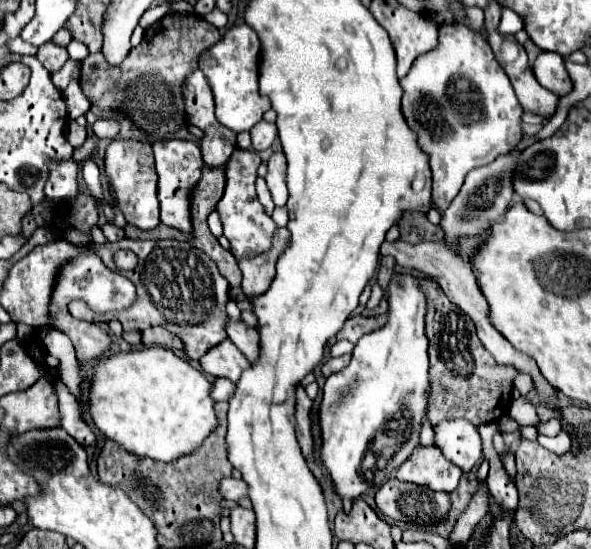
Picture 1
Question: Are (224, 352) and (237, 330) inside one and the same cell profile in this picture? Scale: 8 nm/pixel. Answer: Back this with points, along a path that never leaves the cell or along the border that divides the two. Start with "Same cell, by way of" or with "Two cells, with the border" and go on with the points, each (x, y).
Two cells, with the border (228, 338), (233, 341), (237, 349), (240, 349), (241, 353), (252, 364)

